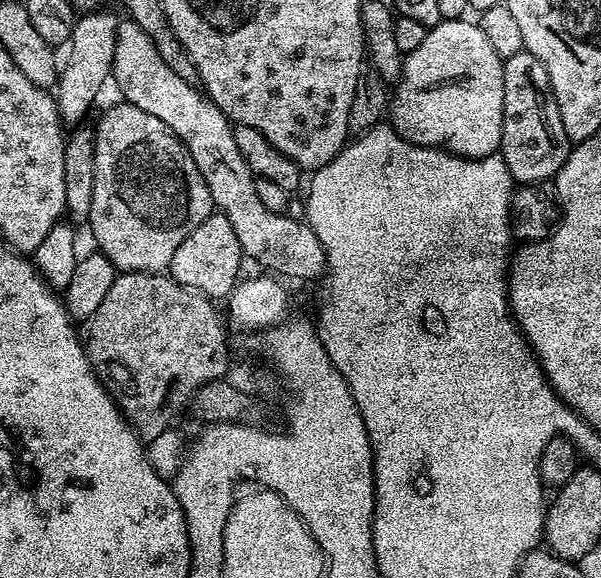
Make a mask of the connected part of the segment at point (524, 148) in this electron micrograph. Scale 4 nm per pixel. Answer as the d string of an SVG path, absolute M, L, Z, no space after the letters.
M522 52L503 58L502 75L502 139L499 156L503 157L513 182L532 187L536 181L551 182L556 172L566 163L570 142L566 127L562 127L562 115L558 115L558 103L550 87L550 75L542 67L542 59Z

